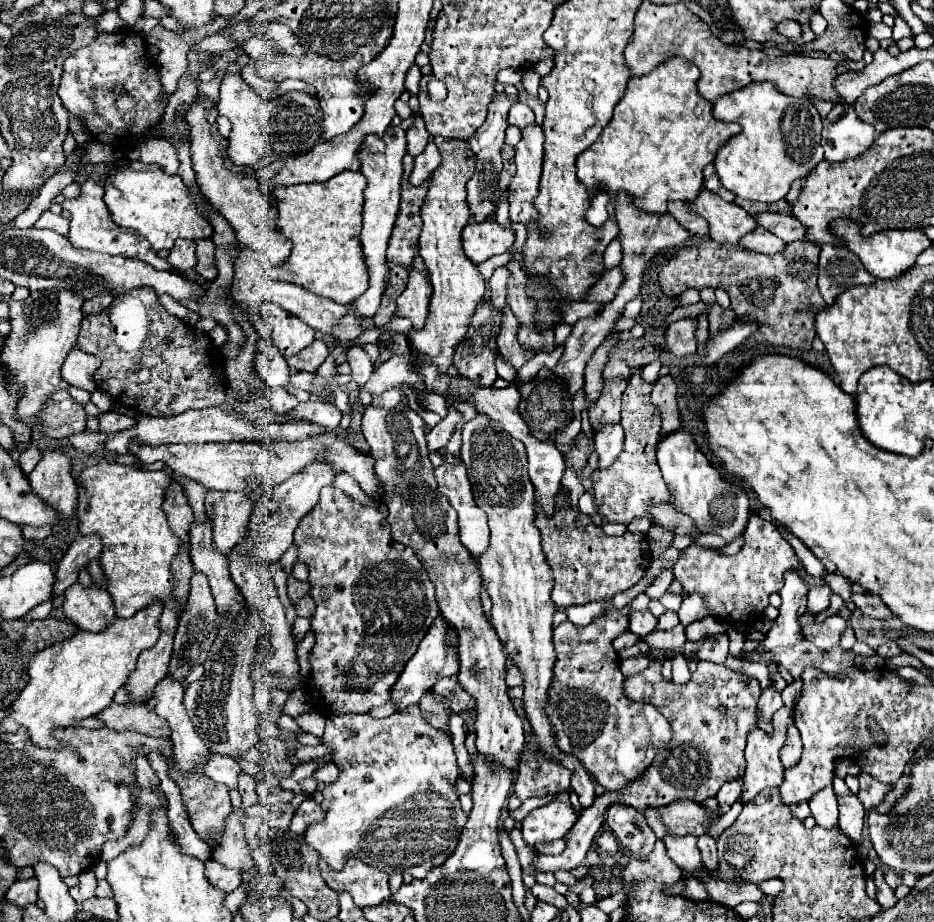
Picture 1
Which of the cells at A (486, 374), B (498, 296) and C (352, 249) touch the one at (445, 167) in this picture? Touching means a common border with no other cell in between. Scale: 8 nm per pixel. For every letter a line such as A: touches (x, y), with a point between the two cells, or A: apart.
A: touches (466, 330)
B: touches (487, 292)
C: apart

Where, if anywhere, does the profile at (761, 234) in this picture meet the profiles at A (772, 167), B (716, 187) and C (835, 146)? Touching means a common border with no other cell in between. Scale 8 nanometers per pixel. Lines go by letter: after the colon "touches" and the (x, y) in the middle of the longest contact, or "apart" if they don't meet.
A: apart
B: apart
C: apart

